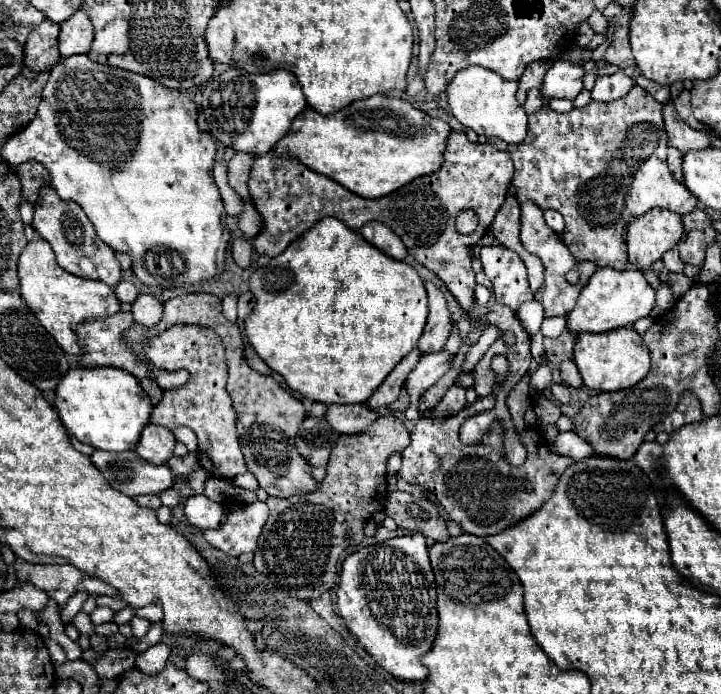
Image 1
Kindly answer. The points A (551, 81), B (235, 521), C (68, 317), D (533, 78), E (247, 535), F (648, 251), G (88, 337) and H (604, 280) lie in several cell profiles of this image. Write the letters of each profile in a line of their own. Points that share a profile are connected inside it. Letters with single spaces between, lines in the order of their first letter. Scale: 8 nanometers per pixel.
A
B E
C
D
F
G
H

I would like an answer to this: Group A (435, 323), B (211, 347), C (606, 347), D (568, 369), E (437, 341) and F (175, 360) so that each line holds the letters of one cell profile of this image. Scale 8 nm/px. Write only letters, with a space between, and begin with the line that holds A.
A E
B F
C
D

